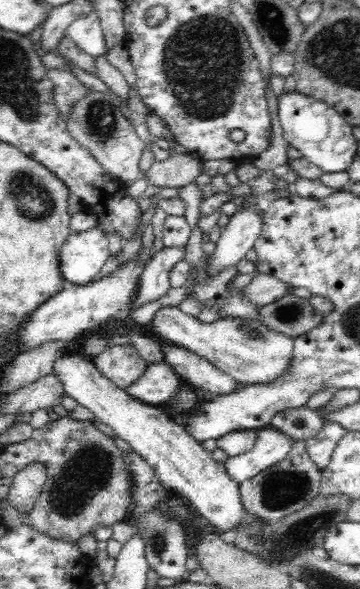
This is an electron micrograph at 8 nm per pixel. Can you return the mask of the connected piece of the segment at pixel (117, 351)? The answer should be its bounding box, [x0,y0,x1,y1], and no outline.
[91,343,148,389]

